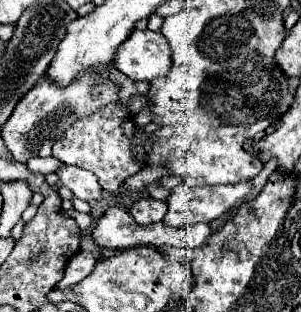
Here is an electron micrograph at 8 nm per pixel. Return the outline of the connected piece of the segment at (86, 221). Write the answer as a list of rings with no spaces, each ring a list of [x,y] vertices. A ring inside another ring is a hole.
[[[61,209],[61,212],[64,215],[73,218],[77,222],[77,224],[81,230],[87,230],[92,225],[92,218],[88,214],[80,213],[75,209],[70,210],[70,211]]]

